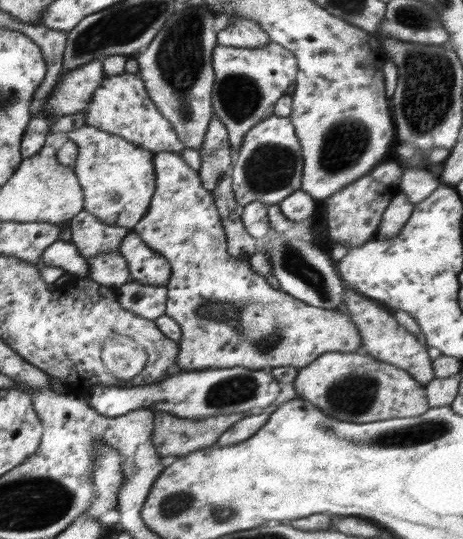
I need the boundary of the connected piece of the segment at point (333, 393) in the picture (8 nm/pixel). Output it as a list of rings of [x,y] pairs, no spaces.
[[[358,351],[321,353],[310,365],[298,369],[293,386],[297,397],[308,400],[327,416],[345,422],[416,417],[430,409],[425,387],[406,370]]]

